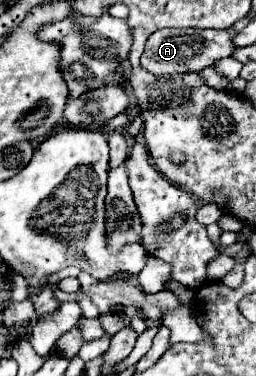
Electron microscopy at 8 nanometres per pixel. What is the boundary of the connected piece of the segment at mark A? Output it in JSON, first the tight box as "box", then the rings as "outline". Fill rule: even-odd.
{"box":[141,28,235,76],"outline":[[[163,28],[149,36],[145,42],[145,52],[141,56],[143,68],[151,70],[155,76],[167,74],[181,74],[181,72],[201,72],[203,68],[211,66],[213,62],[231,56],[235,52],[235,28],[215,30],[215,28]]]}

